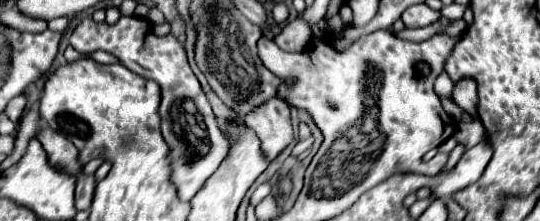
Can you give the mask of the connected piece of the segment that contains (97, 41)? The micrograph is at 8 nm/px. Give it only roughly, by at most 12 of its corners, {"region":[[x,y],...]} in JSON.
{"region":[[91,17],[77,51],[159,83],[171,181],[191,201],[229,143],[175,35]]}

